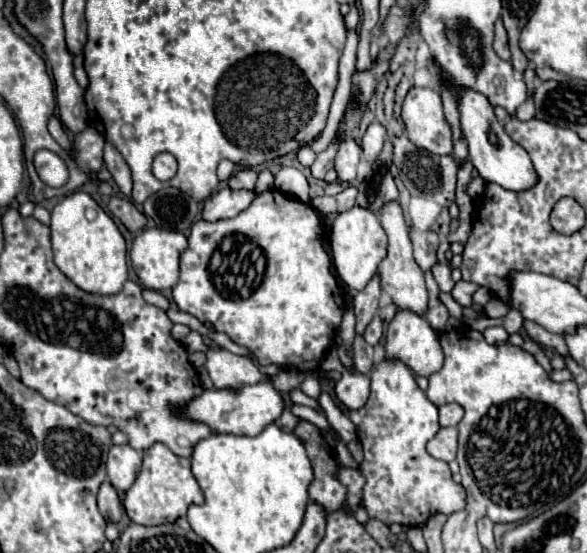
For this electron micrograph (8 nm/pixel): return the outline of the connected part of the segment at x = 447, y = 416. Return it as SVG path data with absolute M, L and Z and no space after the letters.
M444 404L438 410L440 410L440 426L456 426L464 416L464 410L458 404Z

